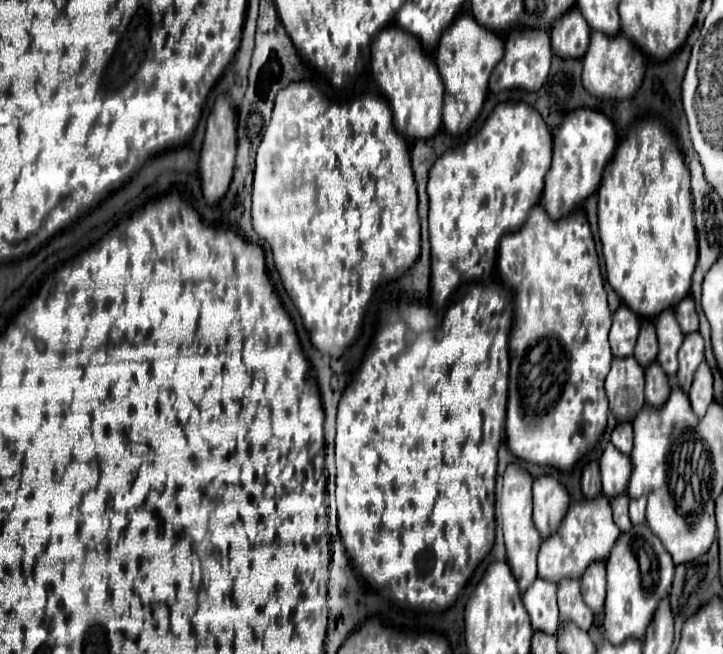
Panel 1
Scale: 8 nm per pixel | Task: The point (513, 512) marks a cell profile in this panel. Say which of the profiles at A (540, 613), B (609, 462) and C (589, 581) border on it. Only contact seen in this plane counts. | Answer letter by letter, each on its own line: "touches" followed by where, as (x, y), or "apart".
A: touches (529, 585)
B: apart
C: apart

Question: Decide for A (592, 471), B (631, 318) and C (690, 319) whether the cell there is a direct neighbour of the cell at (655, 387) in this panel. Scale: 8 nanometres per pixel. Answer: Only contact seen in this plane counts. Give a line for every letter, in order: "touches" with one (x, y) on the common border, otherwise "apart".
A: apart
B: apart
C: apart

